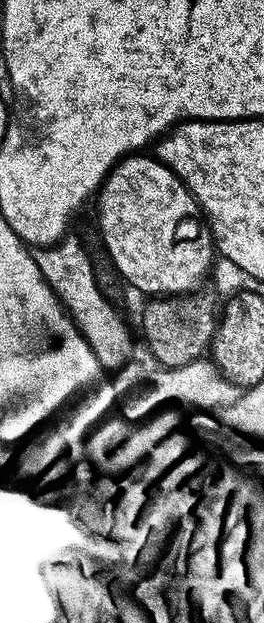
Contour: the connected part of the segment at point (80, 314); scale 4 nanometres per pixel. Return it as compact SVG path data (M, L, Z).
M65 238L51 248L41 248L35 253L38 270L42 270L42 278L54 290L60 299L68 317L76 323L76 329L86 338L90 350L94 350L94 358L109 373L116 373L131 357L134 345L133 329L129 327L127 319L107 300L105 289L98 279L96 268L88 257L88 252L73 238Z

